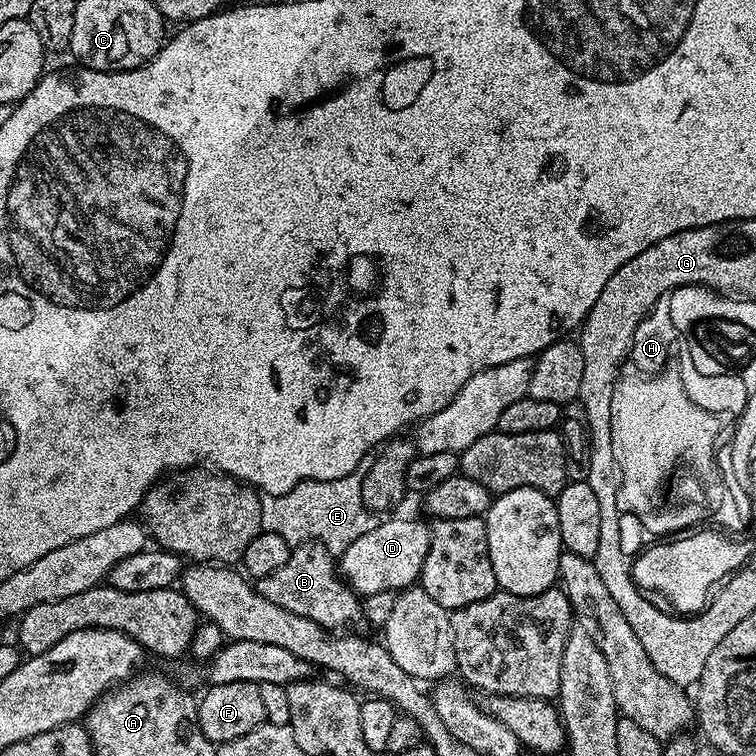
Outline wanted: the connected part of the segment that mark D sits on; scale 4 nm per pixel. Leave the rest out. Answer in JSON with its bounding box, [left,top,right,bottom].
[338,519,432,597]

